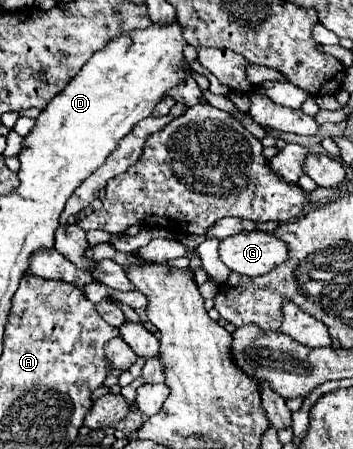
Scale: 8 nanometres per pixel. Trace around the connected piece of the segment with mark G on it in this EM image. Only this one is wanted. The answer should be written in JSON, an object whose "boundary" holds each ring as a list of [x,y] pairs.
{"boundary":[[[242,232],[220,240],[218,256],[228,270],[244,276],[260,276],[288,258],[282,240],[268,232]]]}

